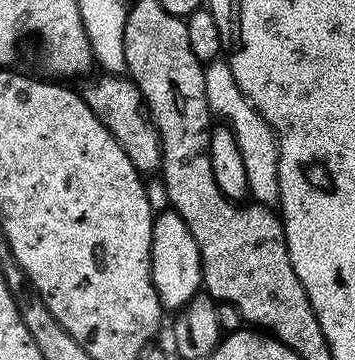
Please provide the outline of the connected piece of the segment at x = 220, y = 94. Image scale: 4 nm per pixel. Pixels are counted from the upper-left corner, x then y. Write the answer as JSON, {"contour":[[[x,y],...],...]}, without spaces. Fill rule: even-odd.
{"contour":[[[226,59],[211,61],[204,67],[205,94],[207,104],[216,117],[219,116],[224,125],[231,129],[237,138],[237,146],[241,150],[241,158],[245,158],[245,172],[249,174],[249,193],[258,203],[264,206],[275,206],[279,202],[279,144],[275,141],[275,132],[261,118],[261,114],[245,98],[245,94],[237,86],[237,78],[233,78],[233,70]]]}

